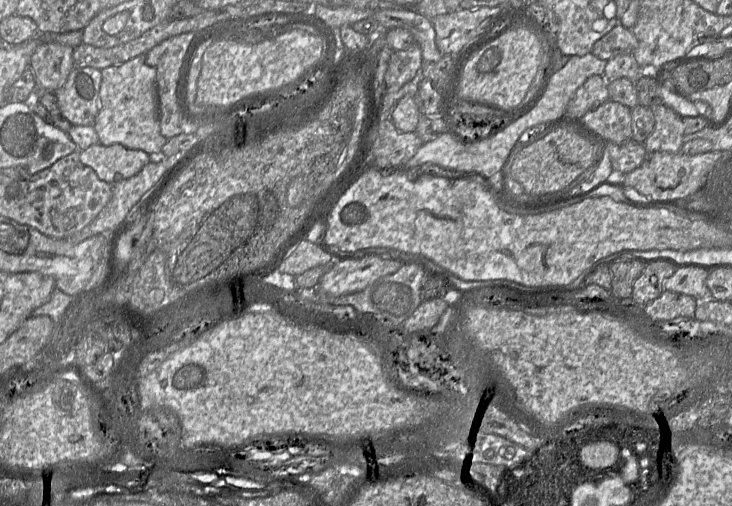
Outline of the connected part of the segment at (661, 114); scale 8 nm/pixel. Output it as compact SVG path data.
M663 103L650 108L653 109L655 127L643 143L648 154L680 152L685 135L683 118Z

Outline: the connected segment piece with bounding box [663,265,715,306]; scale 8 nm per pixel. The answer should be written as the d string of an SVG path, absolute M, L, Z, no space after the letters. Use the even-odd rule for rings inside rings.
M688 265L677 268L674 274L665 280L663 289L691 295L697 300L697 306L705 304L715 300L706 284L708 275L709 271L703 266Z

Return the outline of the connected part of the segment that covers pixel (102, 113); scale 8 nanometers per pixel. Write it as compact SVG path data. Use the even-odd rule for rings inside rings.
M144 56L101 70L99 111L93 125L99 143L104 146L121 144L148 155L158 154L167 140L160 132L156 70L148 66Z

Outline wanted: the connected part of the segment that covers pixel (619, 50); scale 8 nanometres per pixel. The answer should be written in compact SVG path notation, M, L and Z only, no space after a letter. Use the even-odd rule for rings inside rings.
M619 23L595 42L591 53L599 59L608 61L618 55L632 54L637 47L638 40L631 29L625 28Z

